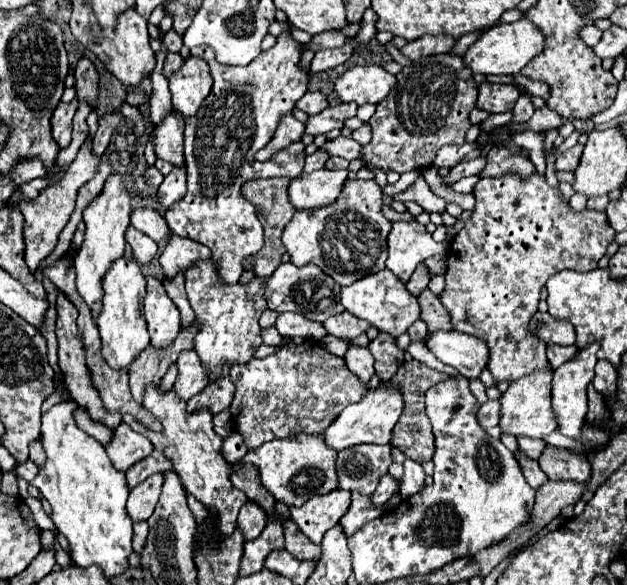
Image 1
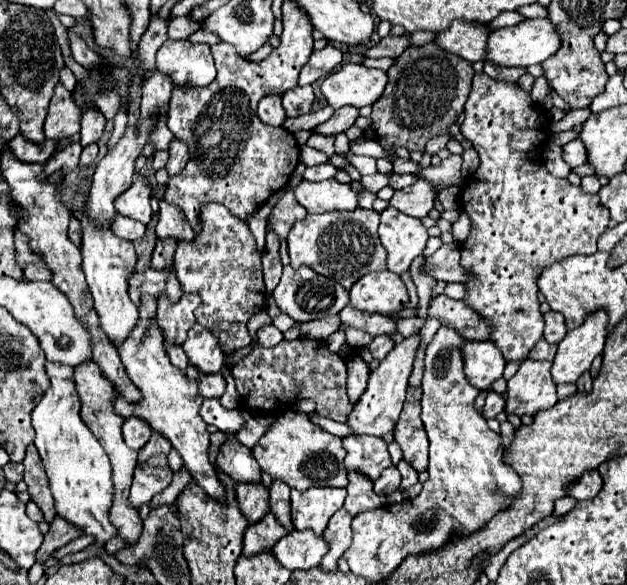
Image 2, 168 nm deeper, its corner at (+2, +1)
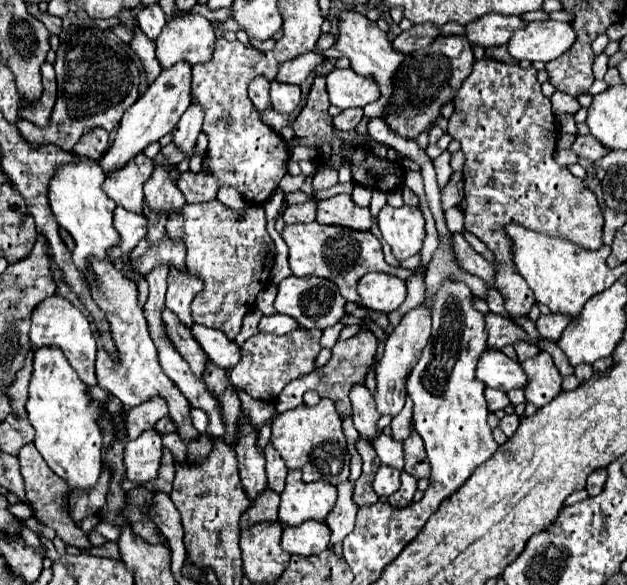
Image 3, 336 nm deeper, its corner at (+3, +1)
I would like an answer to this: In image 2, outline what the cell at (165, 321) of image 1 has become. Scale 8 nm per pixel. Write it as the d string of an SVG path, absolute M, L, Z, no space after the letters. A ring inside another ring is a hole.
M147 268L143 272L133 272L133 276L129 278L129 296L135 304L139 304L141 294L161 296L163 292L167 292L171 302L179 300L183 294L173 268L165 268L165 270Z

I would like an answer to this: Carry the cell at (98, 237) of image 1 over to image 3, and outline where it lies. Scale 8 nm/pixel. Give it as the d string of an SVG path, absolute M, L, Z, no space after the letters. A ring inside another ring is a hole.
M176 64L168 70L162 70L156 82L150 84L150 88L142 94L142 98L138 98L138 102L124 112L112 146L98 160L106 176L116 172L118 168L124 168L124 164L128 164L132 156L138 156L138 152L142 152L150 142L160 140L164 134L168 134L176 126L176 122L180 120L180 116L184 114L184 110L190 106L190 100L192 100L190 98L190 72L192 68L188 64Z

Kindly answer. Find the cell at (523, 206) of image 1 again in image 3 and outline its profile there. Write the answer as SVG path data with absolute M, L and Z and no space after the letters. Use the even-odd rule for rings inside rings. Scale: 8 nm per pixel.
M490 58L478 60L472 74L464 80L460 92L454 98L454 114L448 120L448 134L462 144L466 154L464 164L464 218L466 230L472 232L486 248L494 254L494 286L504 296L504 308L514 318L528 318L534 304L532 290L526 286L526 280L516 272L512 264L512 240L508 240L504 228L508 224L520 224L528 230L558 236L568 240L584 250L598 250L602 246L602 226L604 216L598 206L596 194L584 184L584 180L570 174L568 168L562 168L554 160L556 148L556 118L550 108L550 100L542 94L540 82L536 80L534 68L520 68L502 64Z

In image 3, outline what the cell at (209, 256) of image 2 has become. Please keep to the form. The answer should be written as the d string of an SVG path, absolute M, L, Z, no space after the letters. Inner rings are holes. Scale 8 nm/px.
M210 200L202 204L186 204L180 214L168 218L168 236L172 240L182 240L188 250L188 274L198 276L204 282L204 290L192 300L194 322L216 328L234 340L250 304L254 304L258 292L268 284L270 268L274 264L276 252L266 230L264 206L248 206L236 212L220 200Z

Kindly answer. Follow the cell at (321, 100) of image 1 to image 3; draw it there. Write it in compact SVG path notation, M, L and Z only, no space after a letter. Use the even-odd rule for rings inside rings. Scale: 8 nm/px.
M272 82L272 86L270 86L272 108L280 114L292 114L296 110L296 106L300 104L300 96L302 96L300 86L282 84L282 82Z

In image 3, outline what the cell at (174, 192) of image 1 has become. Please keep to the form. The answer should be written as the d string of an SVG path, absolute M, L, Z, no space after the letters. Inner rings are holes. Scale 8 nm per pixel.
M192 104L182 114L182 120L170 132L172 134L172 142L178 146L180 152L184 152L186 158L192 156L192 150L196 146L196 138L202 132L202 120L204 120L202 108L196 106L196 104Z

